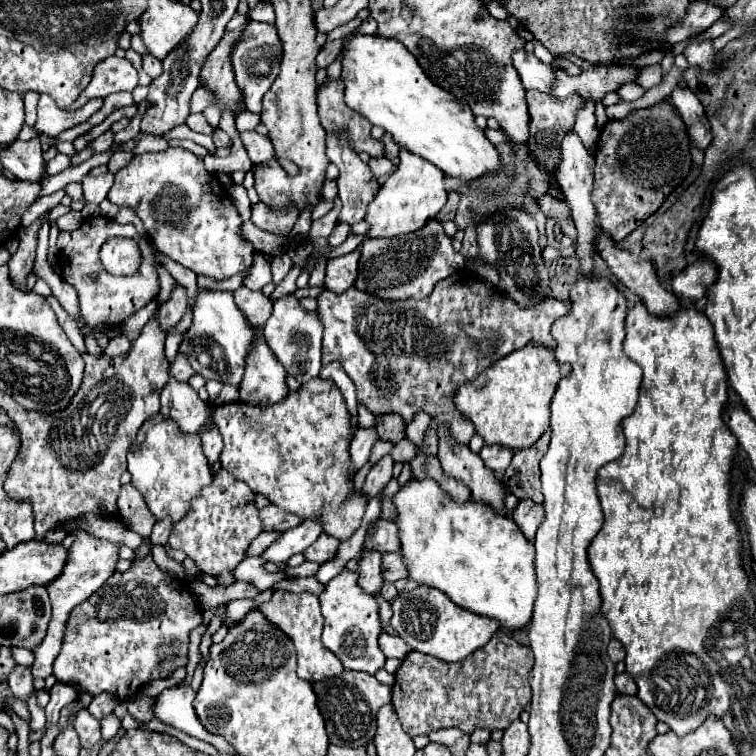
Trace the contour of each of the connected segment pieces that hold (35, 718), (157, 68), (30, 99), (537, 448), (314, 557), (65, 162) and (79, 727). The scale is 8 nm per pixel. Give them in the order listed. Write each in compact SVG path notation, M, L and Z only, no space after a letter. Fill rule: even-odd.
M35 690L30 697L26 699L26 705L28 705L28 709L30 709L32 718L29 723L31 731L40 731L40 729L44 729L44 725L46 725L46 717L44 717L44 711L38 707Z
M144 55L144 71L156 79L158 75L162 75L162 61L154 59L154 55Z
M26 91L26 93L24 93L24 107L26 123L28 123L28 125L34 125L34 123L36 123L38 97L40 97L38 91Z
M550 431L544 437L526 449L514 453L510 467L504 473L504 487L508 487L520 499L532 499L534 503L542 503L542 489L540 489L540 459L548 451Z
M324 533L322 537L318 537L318 541L314 545L310 545L306 549L306 559L308 561L316 561L316 563L326 563L336 555L338 545L340 545L338 539L334 539L332 535Z
M58 155L58 157L54 157L54 159L50 159L50 161L46 163L46 173L48 173L48 175L54 175L54 173L66 169L68 165L70 165L70 159L64 157L64 155Z
M86 709L78 711L76 713L76 721L74 721L74 727L80 735L80 741L82 741L82 747L94 747L96 743L102 741L102 731L100 731L100 721L94 719Z

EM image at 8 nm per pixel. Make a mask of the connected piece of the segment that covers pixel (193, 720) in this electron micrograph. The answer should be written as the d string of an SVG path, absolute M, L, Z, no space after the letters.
M184 683L178 685L178 687L162 691L158 701L156 701L156 705L154 705L156 717L162 719L164 723L176 727L176 729L186 731L192 737L198 737L202 741L212 743L222 753L236 755L236 751L234 751L234 747L230 747L230 743L224 743L224 739L218 737L218 735L210 735L202 727L202 723L198 723L196 711L192 707L194 697L196 697L196 693L188 685L184 685Z

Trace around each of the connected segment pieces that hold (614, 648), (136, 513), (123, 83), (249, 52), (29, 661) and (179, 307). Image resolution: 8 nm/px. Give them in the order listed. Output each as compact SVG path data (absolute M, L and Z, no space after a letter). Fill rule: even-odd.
M612 639L610 645L608 645L608 655L610 655L610 659L612 659L614 663L618 663L618 661L624 661L626 649L624 649L624 645L622 645L618 639Z
M124 485L118 497L118 511L124 517L124 521L128 521L130 529L148 537L152 531L152 525L156 523L154 515L150 515L150 509L146 507L146 501L142 499L142 493L132 487L132 485Z
M116 55L108 57L94 67L94 75L92 75L90 85L76 99L76 103L72 103L68 109L70 111L82 109L86 105L86 101L98 99L98 97L104 99L110 93L134 91L136 85L138 85L138 71L132 67L132 63L128 59L120 59Z
M250 21L244 35L240 37L240 41L236 43L236 47L232 51L236 83L238 83L238 87L242 87L242 91L246 91L246 109L248 111L252 111L252 113L262 111L262 97L272 87L274 79L278 77L280 61L282 61L282 43L278 39L276 25Z
M12 647L12 657L17 664L31 666L34 662L34 655L32 651L22 647Z
M176 287L170 301L168 303L162 303L160 309L158 309L158 321L160 321L160 327L164 331L172 329L178 325L178 321L182 319L182 315L186 313L188 309L188 303L186 303L186 291L184 287Z

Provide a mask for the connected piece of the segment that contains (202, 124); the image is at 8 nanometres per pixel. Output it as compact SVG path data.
M202 113L190 115L190 117L186 119L186 125L188 125L192 131L200 131L200 133L204 133L204 135L212 135L212 131L214 131L214 129L206 123L206 119L204 119Z

